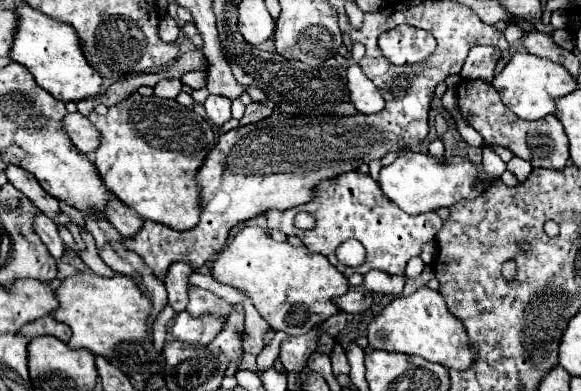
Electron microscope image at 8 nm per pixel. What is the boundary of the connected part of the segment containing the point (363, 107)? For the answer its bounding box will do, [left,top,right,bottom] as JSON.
[347,66,385,114]

